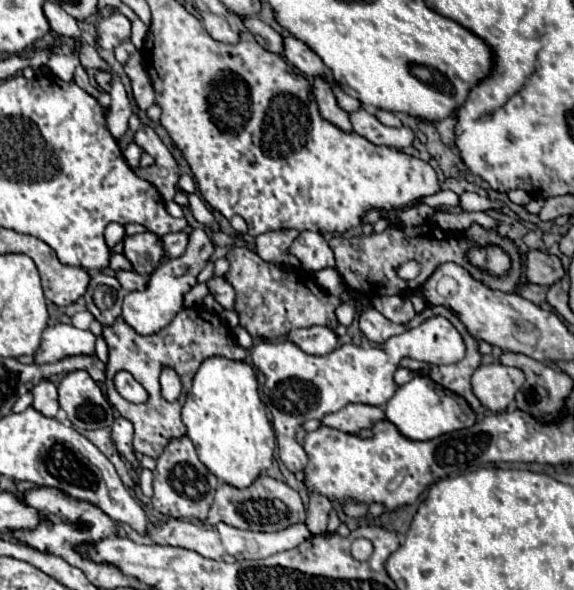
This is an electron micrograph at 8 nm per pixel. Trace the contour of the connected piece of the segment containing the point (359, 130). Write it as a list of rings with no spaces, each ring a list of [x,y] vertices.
[[[359,109],[359,111],[351,113],[349,117],[353,123],[353,131],[357,135],[365,137],[367,141],[371,141],[373,145],[403,149],[403,147],[409,147],[413,143],[413,131],[409,127],[401,127],[401,129],[387,127],[375,115],[367,113],[365,109]]]

